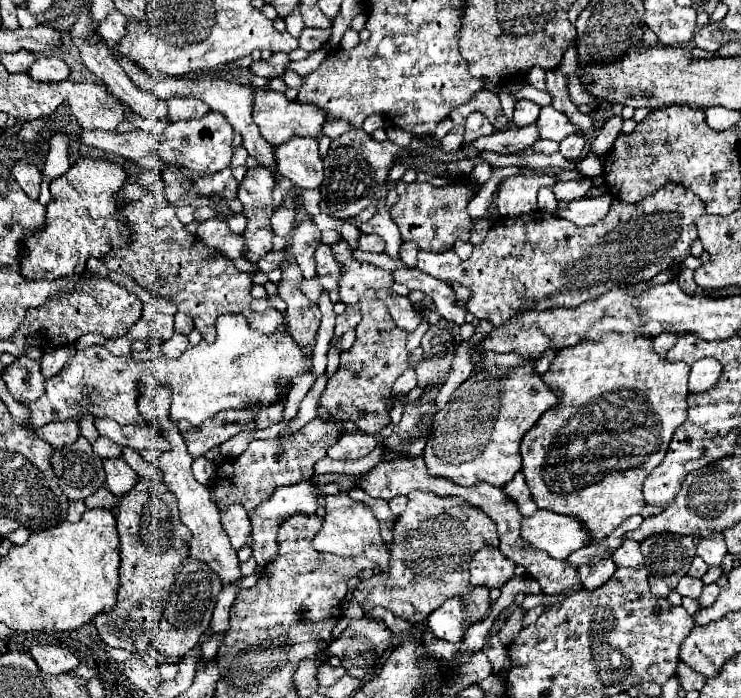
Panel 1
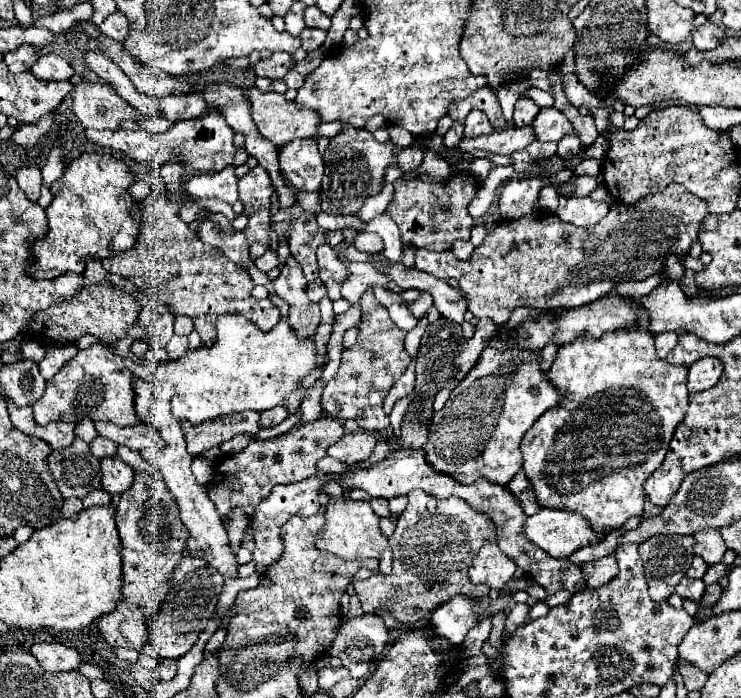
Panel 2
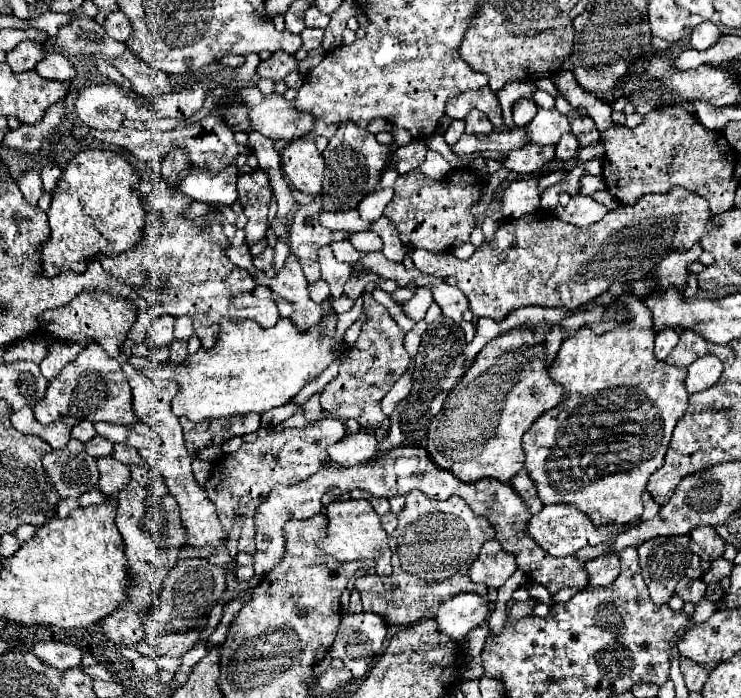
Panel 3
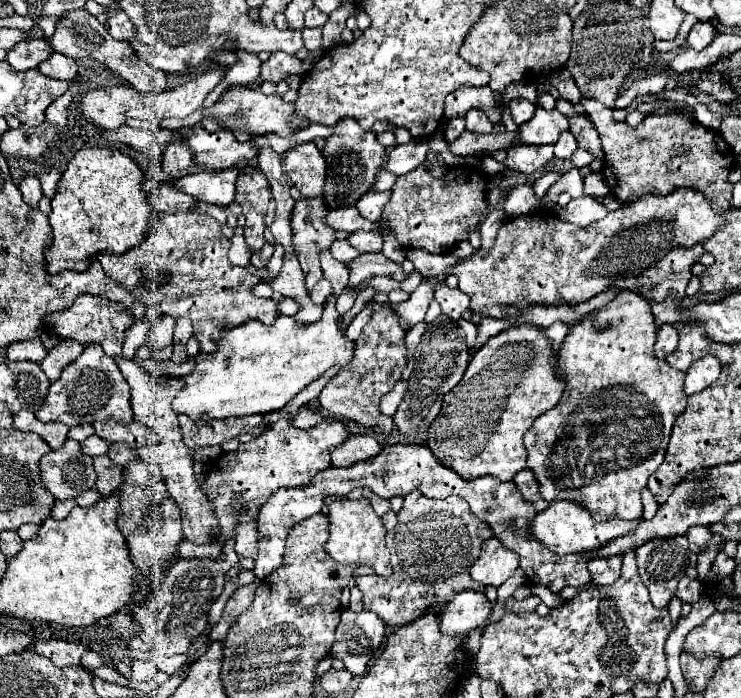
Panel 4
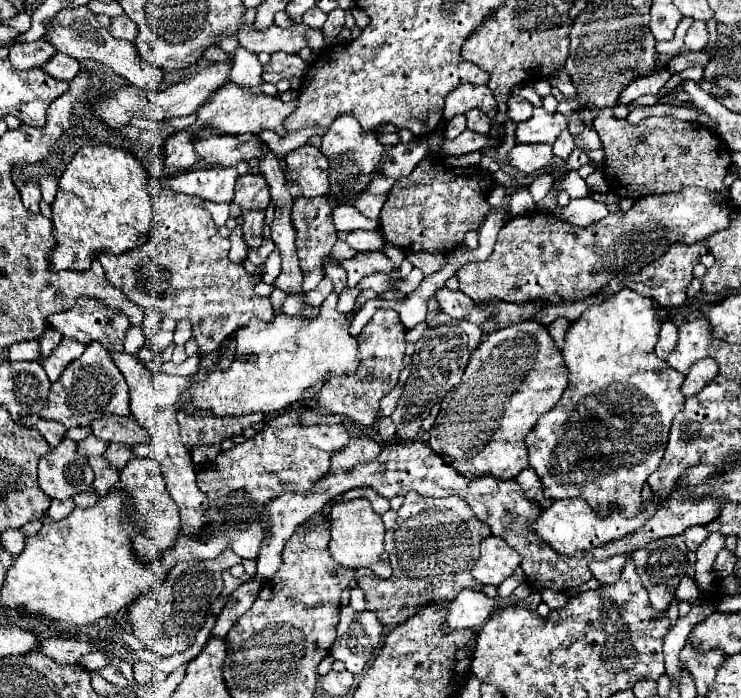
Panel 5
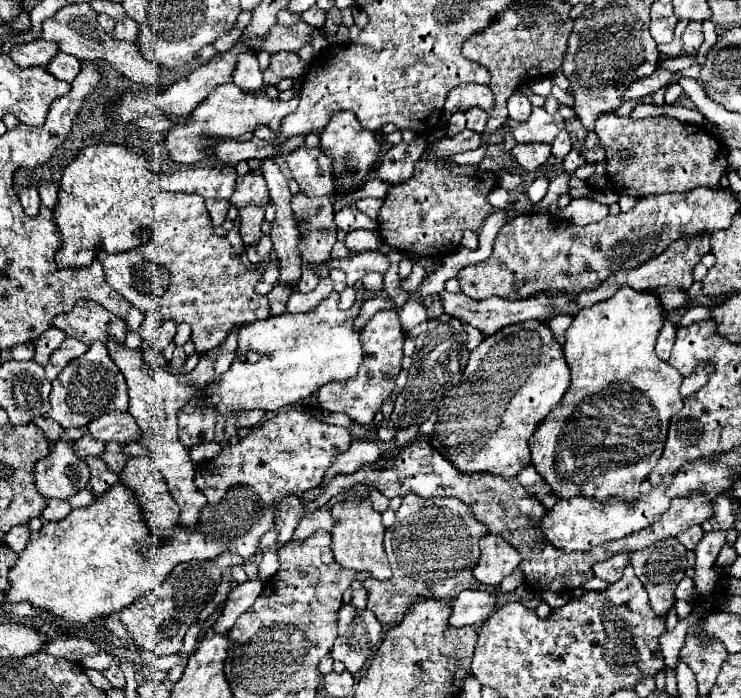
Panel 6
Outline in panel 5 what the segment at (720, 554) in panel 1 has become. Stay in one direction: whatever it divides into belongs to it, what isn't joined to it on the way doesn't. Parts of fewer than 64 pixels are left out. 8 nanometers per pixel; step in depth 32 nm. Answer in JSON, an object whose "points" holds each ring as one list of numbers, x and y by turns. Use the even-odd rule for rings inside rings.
{"points":[[698,526,698,528,688,528,686,532,682,532,682,540,686,542,686,546,688,546,688,550,696,550,698,548,698,544,706,538,706,530,704,530,704,526]]}

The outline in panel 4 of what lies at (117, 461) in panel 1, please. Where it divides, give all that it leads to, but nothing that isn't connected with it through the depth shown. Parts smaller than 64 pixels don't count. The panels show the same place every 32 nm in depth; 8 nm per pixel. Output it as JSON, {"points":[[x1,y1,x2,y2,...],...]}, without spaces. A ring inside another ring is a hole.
{"points":[[94,456,94,470,96,470,96,490,100,492,100,496,108,496,112,492,116,492,122,484,122,468,118,464,114,464,108,456]]}

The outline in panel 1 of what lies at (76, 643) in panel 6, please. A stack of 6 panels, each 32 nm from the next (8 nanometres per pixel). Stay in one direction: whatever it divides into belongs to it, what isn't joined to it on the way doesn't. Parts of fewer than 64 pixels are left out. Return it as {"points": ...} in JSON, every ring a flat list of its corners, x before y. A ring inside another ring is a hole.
{"points":[[56,644,32,646,30,654,34,656,34,660,42,668,42,672,48,672,48,674,70,672,80,664,78,656,72,650,68,650,64,646,56,646]]}

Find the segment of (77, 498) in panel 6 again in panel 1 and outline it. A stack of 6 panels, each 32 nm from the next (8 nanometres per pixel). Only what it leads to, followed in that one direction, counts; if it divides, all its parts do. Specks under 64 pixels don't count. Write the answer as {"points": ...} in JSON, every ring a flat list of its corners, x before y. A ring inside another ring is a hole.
{"points":[[98,488,92,496,88,496,88,498,84,500,86,508,114,508,116,502,118,502,118,500,114,498,114,494,106,492,104,488]]}

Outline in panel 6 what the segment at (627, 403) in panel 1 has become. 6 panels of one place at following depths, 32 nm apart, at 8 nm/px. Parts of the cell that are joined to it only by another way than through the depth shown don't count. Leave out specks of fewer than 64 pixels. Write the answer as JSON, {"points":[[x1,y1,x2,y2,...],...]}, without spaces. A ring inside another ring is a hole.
{"points":[[622,286,612,298,580,310,574,316,564,342,564,356,572,372,570,390,564,394,558,410,546,416,546,422,530,438,532,466,550,484,554,496,592,496,600,502,610,496,620,496,626,502,640,496,640,482,652,472,662,454,668,422,682,408,682,396,678,392,682,374,668,362,662,362,654,352,662,324,664,306,660,298,650,290,638,292,630,286]]}

